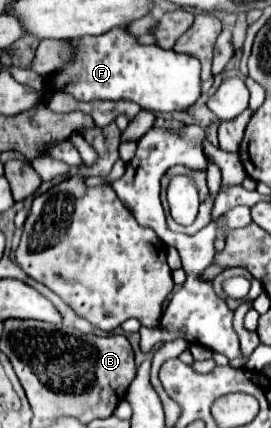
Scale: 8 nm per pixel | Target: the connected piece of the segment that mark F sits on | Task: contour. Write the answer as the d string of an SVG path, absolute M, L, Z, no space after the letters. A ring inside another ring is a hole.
M127 27L77 39L77 43L75 59L53 75L53 85L79 101L131 99L147 111L173 113L193 107L201 97L201 63L197 57L179 55L155 45L139 45L135 37L127 35Z

